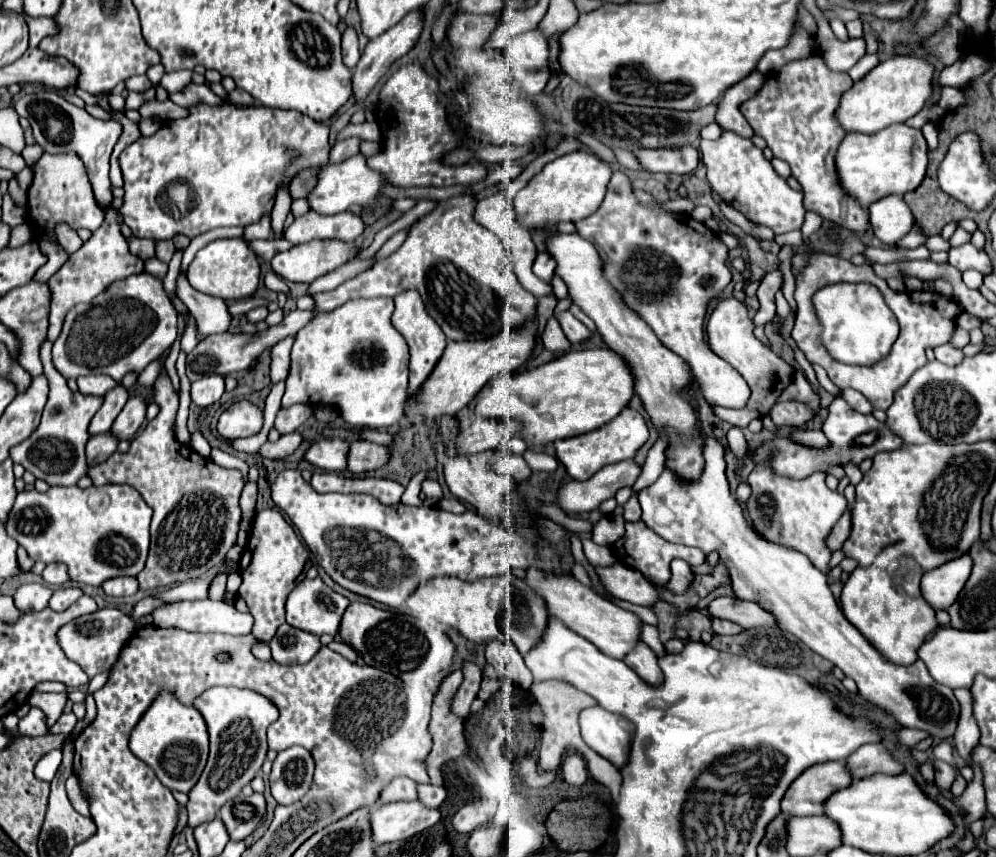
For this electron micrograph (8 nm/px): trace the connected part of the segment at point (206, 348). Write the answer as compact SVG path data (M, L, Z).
M295 310L291 314L285 316L285 320L277 326L271 326L263 332L257 332L257 334L229 334L229 332L223 332L223 334L213 334L205 340L201 340L197 344L197 348L187 356L187 376L189 380L197 380L201 376L207 376L207 374L221 374L221 376L227 376L231 372L243 372L251 366L251 362L267 348L271 348L273 344L277 344L279 340L287 338L287 336L293 336L297 330L301 330L309 320L313 318L311 312L301 312L301 310Z

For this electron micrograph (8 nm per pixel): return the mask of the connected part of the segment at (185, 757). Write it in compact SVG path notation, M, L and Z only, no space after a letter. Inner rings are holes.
M165 692L157 696L157 700L149 706L149 710L141 716L139 724L133 728L129 748L139 760L155 770L161 784L165 784L169 790L179 790L187 794L199 780L207 762L207 726L203 716L193 706L183 706L181 702L175 702L169 692Z

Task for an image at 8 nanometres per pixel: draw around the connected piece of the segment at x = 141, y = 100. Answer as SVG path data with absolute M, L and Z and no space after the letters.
M155 87L149 88L149 90L143 90L143 92L129 92L127 98L125 98L125 108L119 110L119 112L127 112L127 110L139 110L145 102L153 100L155 98Z

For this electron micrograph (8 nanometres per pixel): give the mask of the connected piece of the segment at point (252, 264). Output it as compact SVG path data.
M223 238L213 240L205 248L201 248L195 260L187 268L189 284L209 296L221 300L243 300L257 290L259 284L259 262L257 254L247 248L243 238Z

